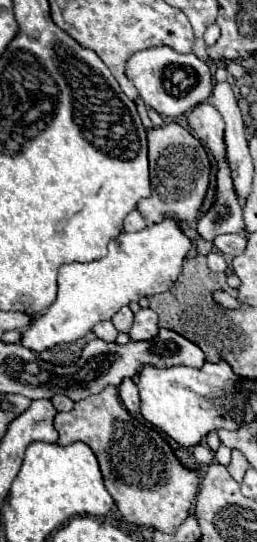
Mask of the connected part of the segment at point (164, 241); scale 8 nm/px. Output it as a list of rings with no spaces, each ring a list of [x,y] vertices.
[[[163,217],[159,223],[151,223],[135,233],[119,233],[109,241],[107,257],[91,263],[67,263],[59,269],[57,299],[27,327],[21,343],[33,351],[45,351],[57,343],[77,341],[95,323],[111,319],[123,305],[171,289],[189,249],[191,239],[183,233],[175,217]]]

